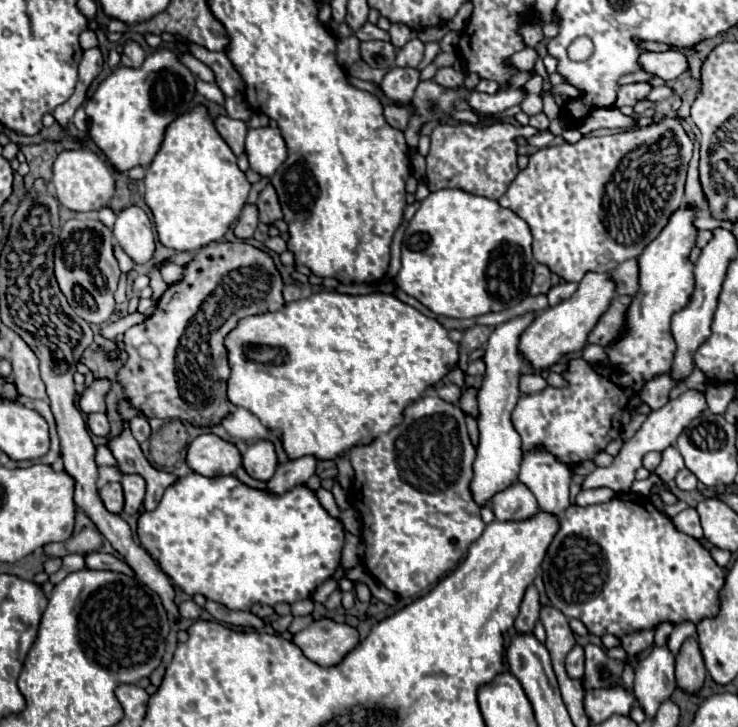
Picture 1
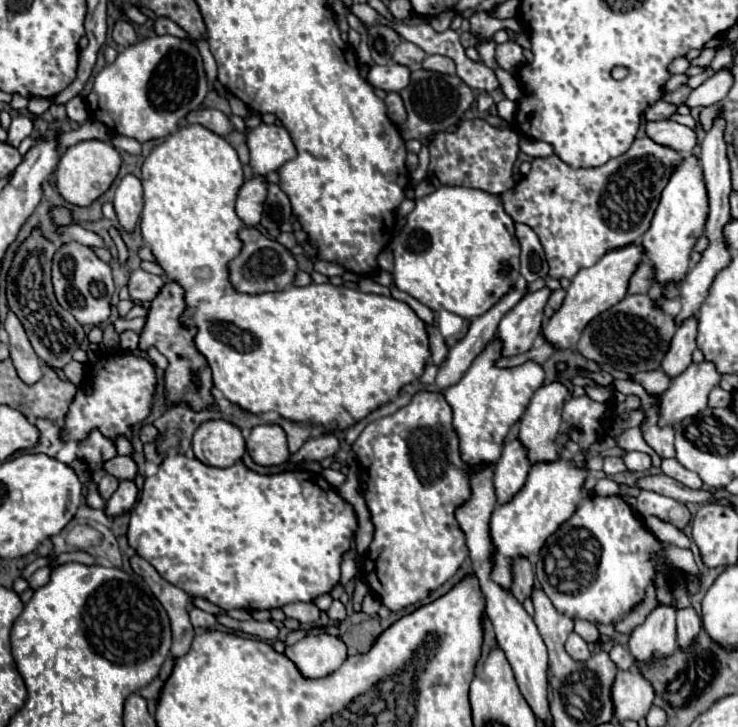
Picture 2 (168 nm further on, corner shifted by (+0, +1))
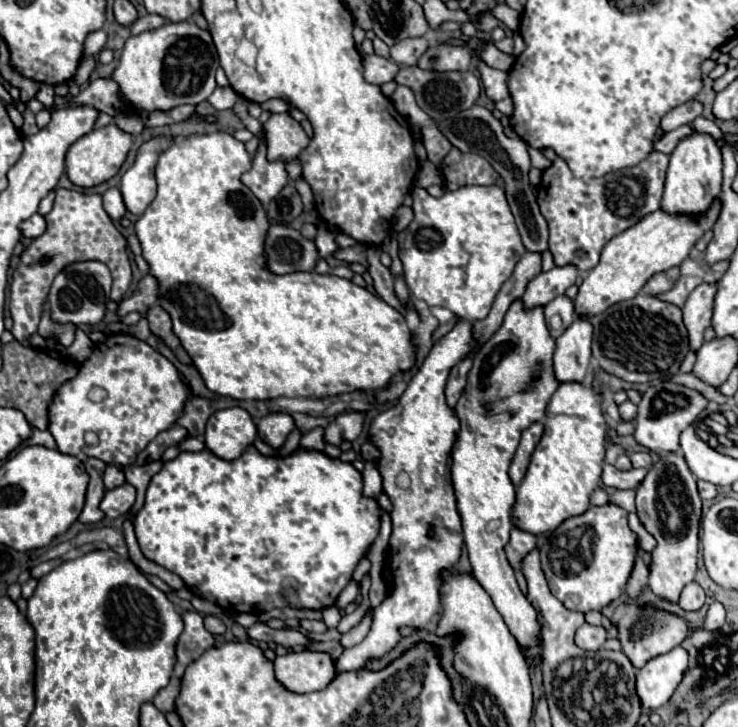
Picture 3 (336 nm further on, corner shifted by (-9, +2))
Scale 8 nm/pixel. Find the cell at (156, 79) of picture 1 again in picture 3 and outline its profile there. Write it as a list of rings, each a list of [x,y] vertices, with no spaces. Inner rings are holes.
[[[191,20],[165,22],[161,28],[129,36],[113,80],[119,84],[123,100],[135,110],[169,110],[179,104],[203,102],[217,88],[217,50],[211,34]]]

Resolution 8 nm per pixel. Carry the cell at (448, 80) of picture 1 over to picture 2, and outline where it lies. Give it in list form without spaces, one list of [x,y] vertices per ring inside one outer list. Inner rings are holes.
[[[428,55],[422,61],[422,67],[428,71],[436,71],[436,73],[446,73],[446,75],[454,75],[456,73],[456,65],[452,59],[442,57],[442,55]]]

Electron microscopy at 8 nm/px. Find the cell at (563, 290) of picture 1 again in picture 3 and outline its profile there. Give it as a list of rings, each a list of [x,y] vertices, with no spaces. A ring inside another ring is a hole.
[[[557,296],[545,306],[545,322],[553,338],[559,338],[573,320],[575,320],[575,306],[567,296]]]

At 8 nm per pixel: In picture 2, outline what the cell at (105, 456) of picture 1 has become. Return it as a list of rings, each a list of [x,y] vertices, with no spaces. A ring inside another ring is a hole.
[[[116,455],[108,461],[104,461],[104,471],[118,477],[118,479],[134,479],[136,477],[136,463],[130,457]]]

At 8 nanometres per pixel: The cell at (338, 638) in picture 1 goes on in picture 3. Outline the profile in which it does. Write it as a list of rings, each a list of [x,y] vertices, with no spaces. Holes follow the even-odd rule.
[[[291,652],[273,660],[277,682],[297,694],[317,692],[335,678],[333,660],[323,652]]]

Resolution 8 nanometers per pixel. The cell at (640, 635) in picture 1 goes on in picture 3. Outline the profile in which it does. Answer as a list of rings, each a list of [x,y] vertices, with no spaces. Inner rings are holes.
[[[637,548],[633,572],[631,572],[629,580],[627,580],[627,594],[629,594],[631,598],[635,598],[635,596],[641,592],[641,588],[647,586],[647,564],[645,564],[645,560],[643,560],[643,554],[645,554],[645,550]]]

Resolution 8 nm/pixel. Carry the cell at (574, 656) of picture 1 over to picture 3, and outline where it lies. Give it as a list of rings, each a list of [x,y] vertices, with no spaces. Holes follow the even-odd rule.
[[[583,624],[575,634],[575,644],[583,650],[599,650],[607,638],[607,632],[603,626],[591,626]]]

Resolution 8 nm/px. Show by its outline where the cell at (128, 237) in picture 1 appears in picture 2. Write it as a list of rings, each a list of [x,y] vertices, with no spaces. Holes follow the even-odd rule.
[[[126,175],[116,189],[114,209],[118,223],[126,233],[132,233],[142,215],[142,185],[134,175]]]

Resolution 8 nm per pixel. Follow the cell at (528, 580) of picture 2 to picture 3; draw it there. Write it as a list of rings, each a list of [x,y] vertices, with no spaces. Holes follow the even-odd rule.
[[[513,526],[511,538],[509,538],[509,542],[505,544],[505,554],[507,554],[509,564],[511,564],[513,568],[519,568],[523,556],[525,556],[529,550],[533,550],[535,544],[537,544],[537,538],[535,538],[533,534],[529,534],[529,532],[525,532],[525,530]]]

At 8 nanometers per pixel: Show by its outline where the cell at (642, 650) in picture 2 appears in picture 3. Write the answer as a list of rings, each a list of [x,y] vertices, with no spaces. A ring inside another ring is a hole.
[[[665,452],[649,468],[645,480],[635,488],[637,516],[645,530],[657,540],[657,546],[649,552],[649,588],[671,602],[679,600],[685,584],[695,578],[697,572],[697,532],[701,522],[701,496],[697,492],[697,478],[689,472],[681,452]]]

